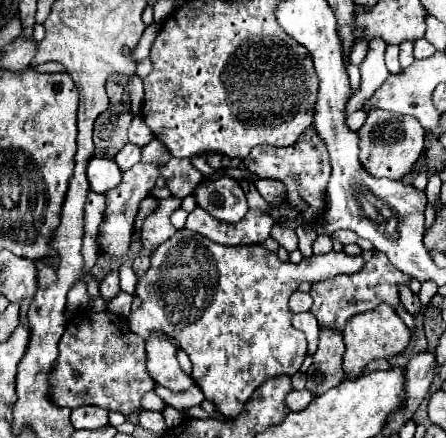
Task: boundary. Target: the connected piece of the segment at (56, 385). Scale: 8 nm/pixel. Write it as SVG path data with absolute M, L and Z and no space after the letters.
M79 310L67 324L63 338L59 340L59 356L49 374L49 400L59 408L99 406L105 410L119 410L123 416L131 416L139 410L139 400L145 392L153 390L155 382L145 366L145 340L127 330L125 318L109 312Z

